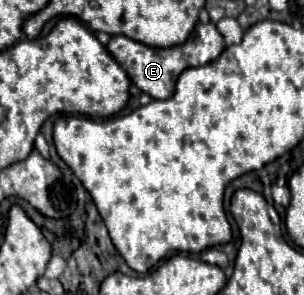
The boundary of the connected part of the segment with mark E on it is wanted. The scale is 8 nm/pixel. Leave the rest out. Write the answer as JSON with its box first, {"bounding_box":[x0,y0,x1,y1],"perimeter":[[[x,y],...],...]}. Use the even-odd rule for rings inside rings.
{"bounding_box":[108,22,226,100],"perimeter":[[[198,22],[194,32],[188,36],[188,40],[180,46],[172,46],[172,48],[152,48],[146,46],[142,42],[136,42],[128,36],[112,36],[112,40],[108,42],[108,52],[114,56],[114,60],[118,60],[118,64],[122,64],[124,72],[128,74],[128,78],[146,94],[150,94],[156,100],[166,100],[174,94],[174,84],[178,80],[178,76],[190,68],[190,66],[202,66],[208,64],[210,60],[216,60],[222,50],[226,48],[220,32],[216,30],[216,26],[212,22],[202,24]]]}

